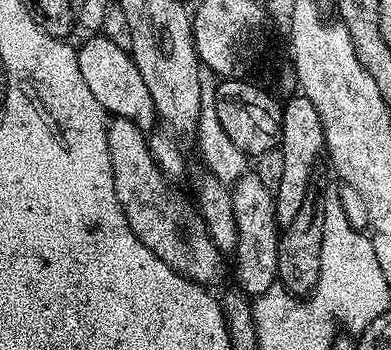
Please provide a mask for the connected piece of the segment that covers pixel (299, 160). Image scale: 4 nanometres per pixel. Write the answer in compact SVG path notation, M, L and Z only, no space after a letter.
M295 93L290 100L285 100L282 108L282 142L280 144L284 153L284 177L274 191L274 204L276 205L276 221L279 228L285 229L292 225L300 205L304 205L306 196L311 194L310 178L314 175L314 166L318 163L318 154L323 154L326 146L324 125L320 113L316 113L316 105L308 101L308 97Z

